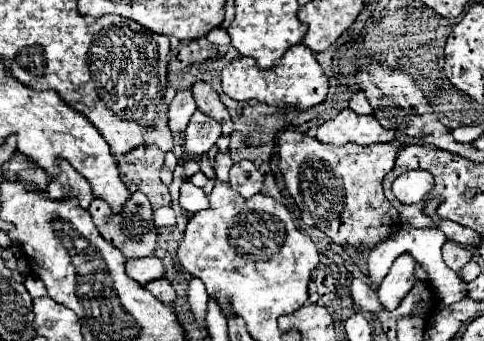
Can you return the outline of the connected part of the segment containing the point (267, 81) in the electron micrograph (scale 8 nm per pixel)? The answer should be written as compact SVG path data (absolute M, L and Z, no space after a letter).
M293 45L281 57L281 61L269 69L261 71L253 59L239 57L227 63L221 71L223 91L235 101L259 101L275 107L295 107L295 109L311 109L325 101L327 97L327 77L323 75L315 53L305 45Z

